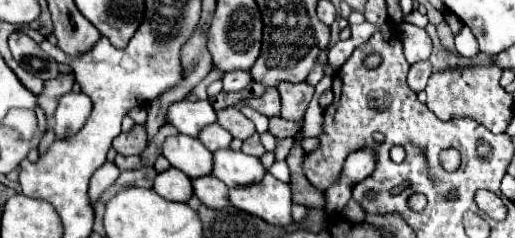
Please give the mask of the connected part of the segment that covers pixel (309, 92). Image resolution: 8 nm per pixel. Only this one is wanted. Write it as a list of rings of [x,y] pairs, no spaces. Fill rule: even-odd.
[[[281,82],[277,86],[279,94],[281,94],[281,116],[287,118],[287,120],[295,120],[299,124],[303,124],[303,116],[305,116],[305,110],[313,98],[313,88],[305,82],[299,82],[299,84],[289,84],[289,82]]]

